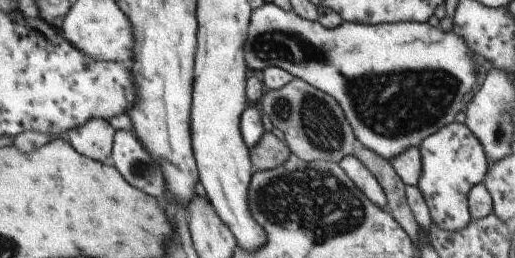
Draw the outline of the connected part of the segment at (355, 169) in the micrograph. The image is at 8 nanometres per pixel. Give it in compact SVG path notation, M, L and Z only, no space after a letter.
M352 155L344 156L337 164L353 180L354 187L357 187L358 191L366 196L366 199L387 212L387 199L381 185L358 159Z

